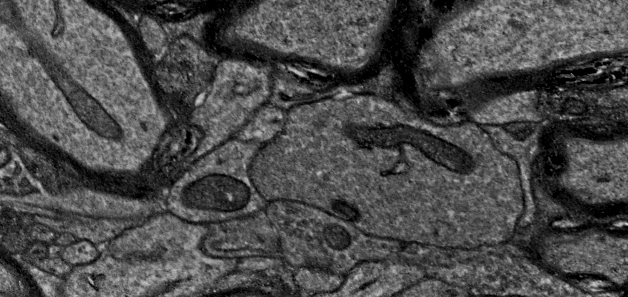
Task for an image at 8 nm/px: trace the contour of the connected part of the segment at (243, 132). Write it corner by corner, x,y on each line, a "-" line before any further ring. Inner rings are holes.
267,103
254,113
234,137
242,142
267,144
283,130
286,112

